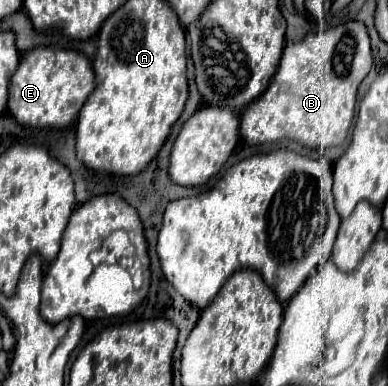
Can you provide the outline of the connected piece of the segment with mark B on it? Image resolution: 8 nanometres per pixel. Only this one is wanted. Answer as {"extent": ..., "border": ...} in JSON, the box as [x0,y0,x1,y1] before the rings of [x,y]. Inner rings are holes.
{"extent":[240,21,372,151],"border":[[[348,21],[324,33],[308,35],[298,43],[288,43],[282,53],[280,67],[274,79],[270,81],[270,87],[260,95],[260,99],[256,99],[244,109],[240,121],[240,137],[248,145],[264,145],[264,143],[276,143],[288,139],[320,151],[334,145],[342,145],[348,135],[350,123],[354,119],[358,85],[368,75],[370,67],[372,67],[370,37],[366,25],[360,21]]]}

